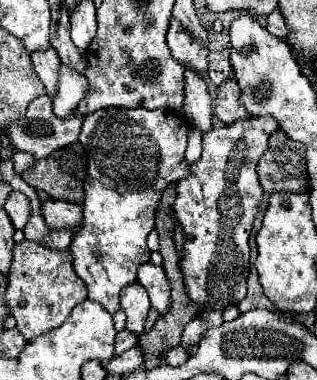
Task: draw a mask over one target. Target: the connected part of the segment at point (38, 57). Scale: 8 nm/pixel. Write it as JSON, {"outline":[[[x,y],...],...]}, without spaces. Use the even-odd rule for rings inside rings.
{"outline":[[[53,46],[49,50],[31,52],[31,64],[33,64],[33,70],[39,76],[39,80],[45,84],[47,96],[53,98],[57,92],[57,72],[59,72],[59,64],[61,64]]]}

